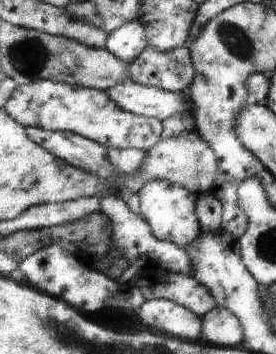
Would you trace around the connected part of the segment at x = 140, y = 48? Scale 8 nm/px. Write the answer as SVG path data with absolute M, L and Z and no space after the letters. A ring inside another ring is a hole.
M134 21L110 33L107 48L131 63L139 59L149 46L148 29L142 21Z

